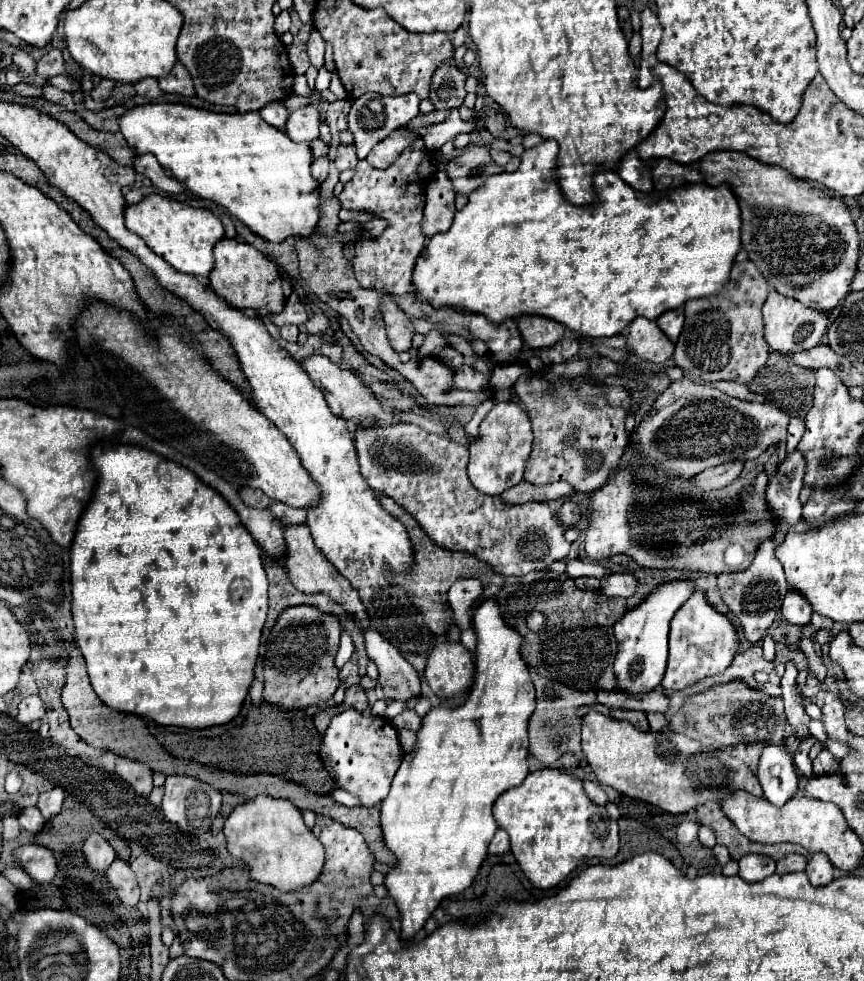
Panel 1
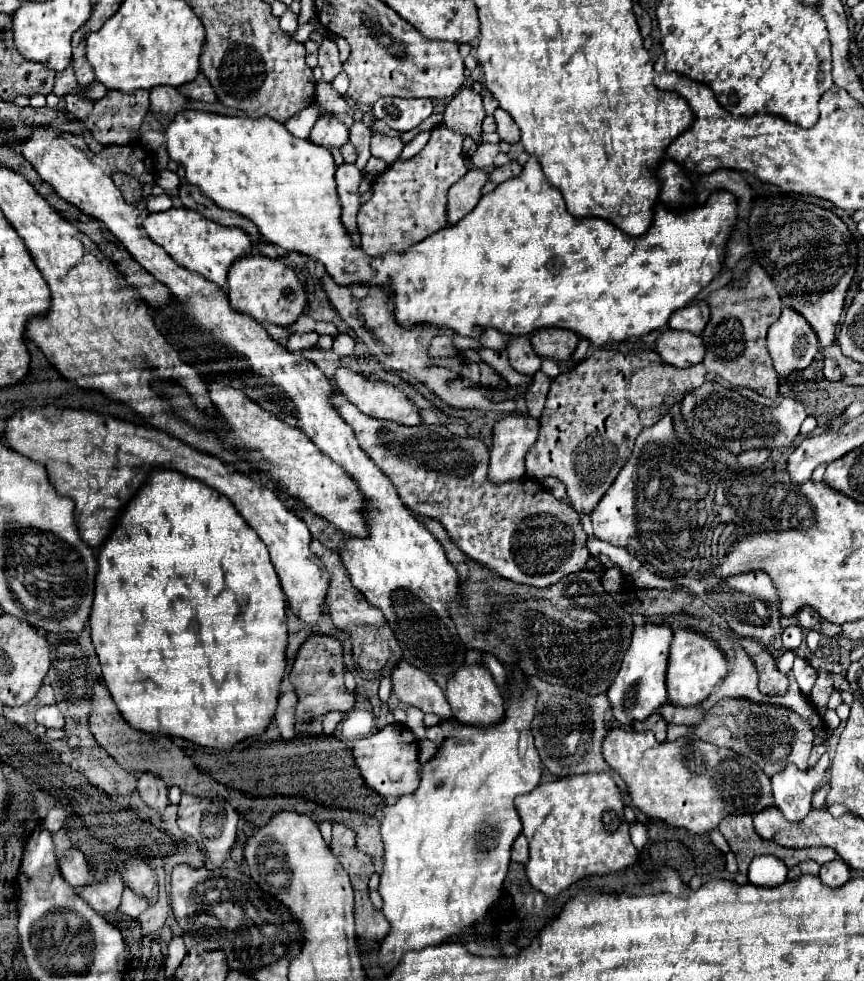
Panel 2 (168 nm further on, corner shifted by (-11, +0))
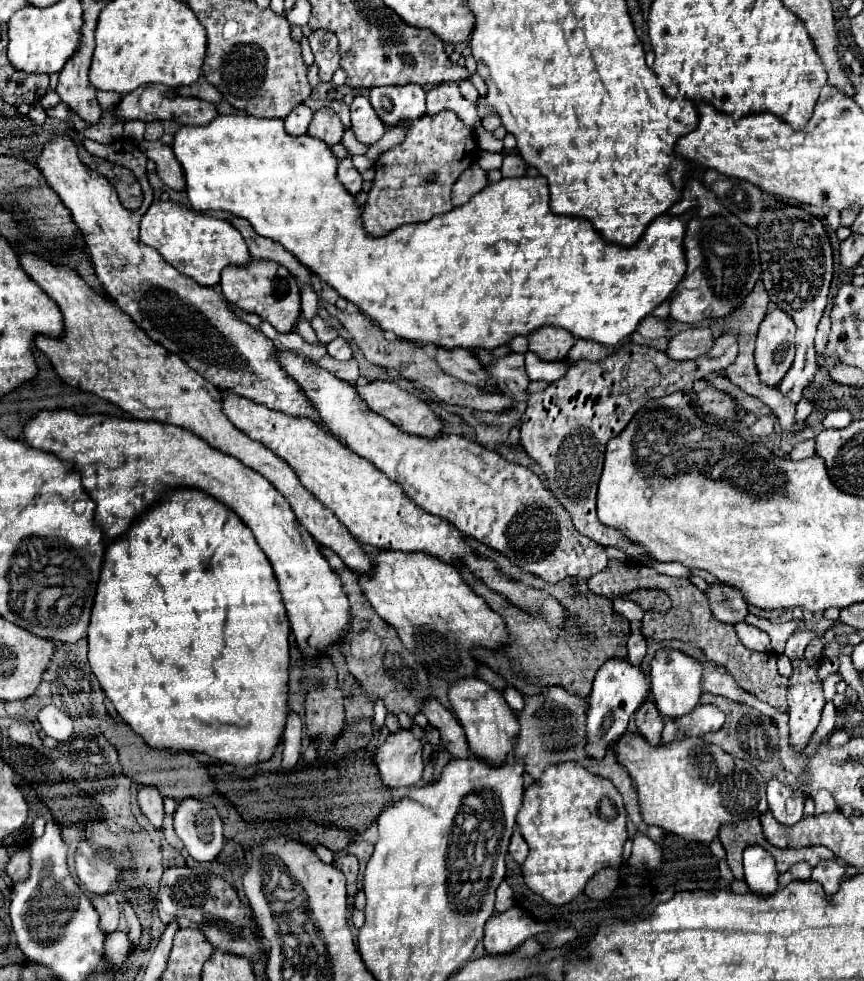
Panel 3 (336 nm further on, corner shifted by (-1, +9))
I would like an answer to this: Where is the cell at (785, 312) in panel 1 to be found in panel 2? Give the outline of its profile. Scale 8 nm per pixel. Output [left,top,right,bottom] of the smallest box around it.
[768,309,818,383]

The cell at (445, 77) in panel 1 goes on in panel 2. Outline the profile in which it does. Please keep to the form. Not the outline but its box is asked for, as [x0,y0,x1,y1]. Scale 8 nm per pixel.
[444,87,484,143]

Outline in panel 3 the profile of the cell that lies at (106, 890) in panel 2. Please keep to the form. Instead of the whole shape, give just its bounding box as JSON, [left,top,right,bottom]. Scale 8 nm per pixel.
[92,892,120,932]

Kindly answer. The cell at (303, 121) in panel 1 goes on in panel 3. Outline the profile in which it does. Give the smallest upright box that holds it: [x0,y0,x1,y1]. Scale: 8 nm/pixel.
[308,108,344,146]

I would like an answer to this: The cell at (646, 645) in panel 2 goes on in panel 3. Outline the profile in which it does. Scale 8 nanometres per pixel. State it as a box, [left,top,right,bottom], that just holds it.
[588,658,650,758]

